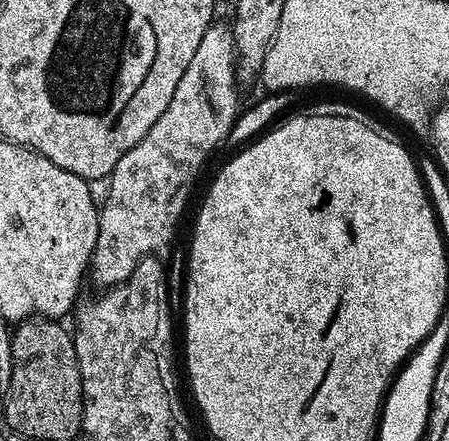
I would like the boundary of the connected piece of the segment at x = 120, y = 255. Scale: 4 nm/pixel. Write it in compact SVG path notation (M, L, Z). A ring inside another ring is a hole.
M215 22L204 30L204 38L200 38L200 46L192 62L188 62L188 70L184 70L184 78L180 78L180 86L176 86L176 94L172 94L172 102L168 102L168 110L156 118L156 126L116 162L108 177L110 189L106 192L106 201L101 201L98 213L98 237L94 247L94 255L90 257L89 275L99 289L105 290L116 284L123 284L136 270L136 266L145 256L157 253L174 236L178 228L178 219L190 200L190 191L206 164L206 159L218 148L221 140L225 141L230 128L240 115L238 108L238 51L234 45L234 29L229 23Z

